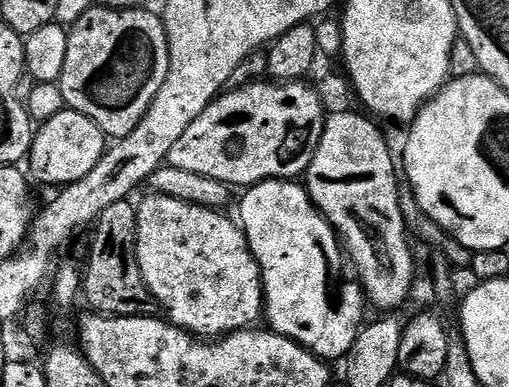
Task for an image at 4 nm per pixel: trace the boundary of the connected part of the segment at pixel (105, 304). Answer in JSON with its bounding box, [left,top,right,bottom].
[83,199,158,315]

